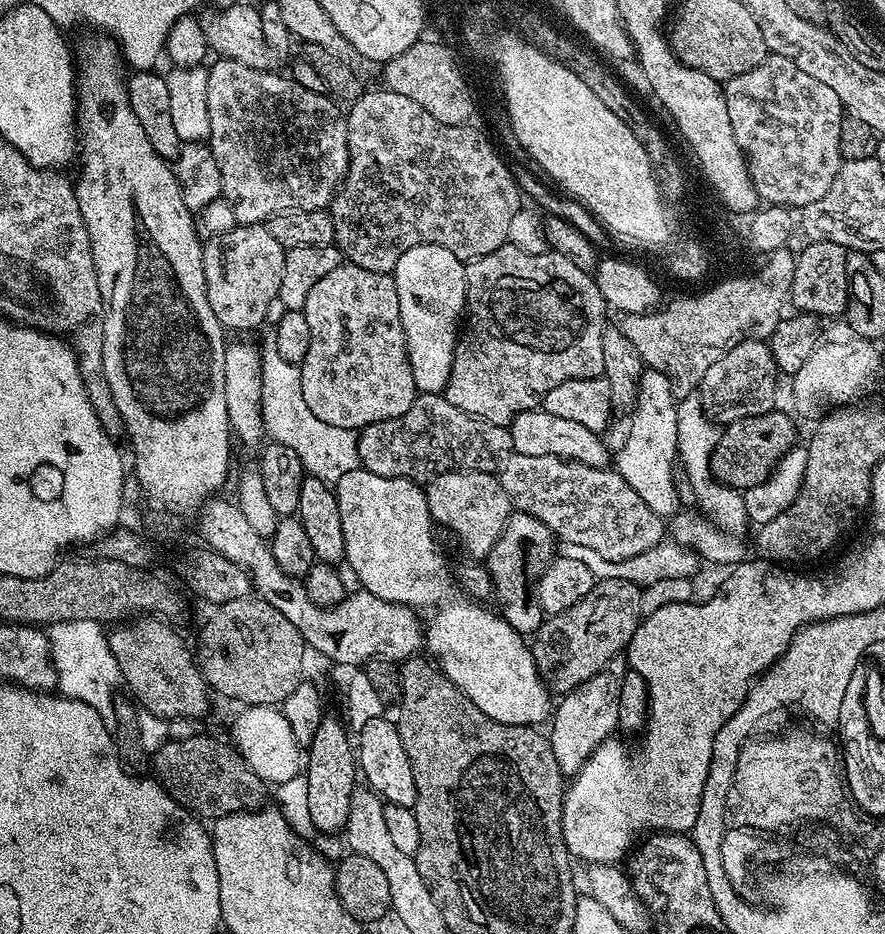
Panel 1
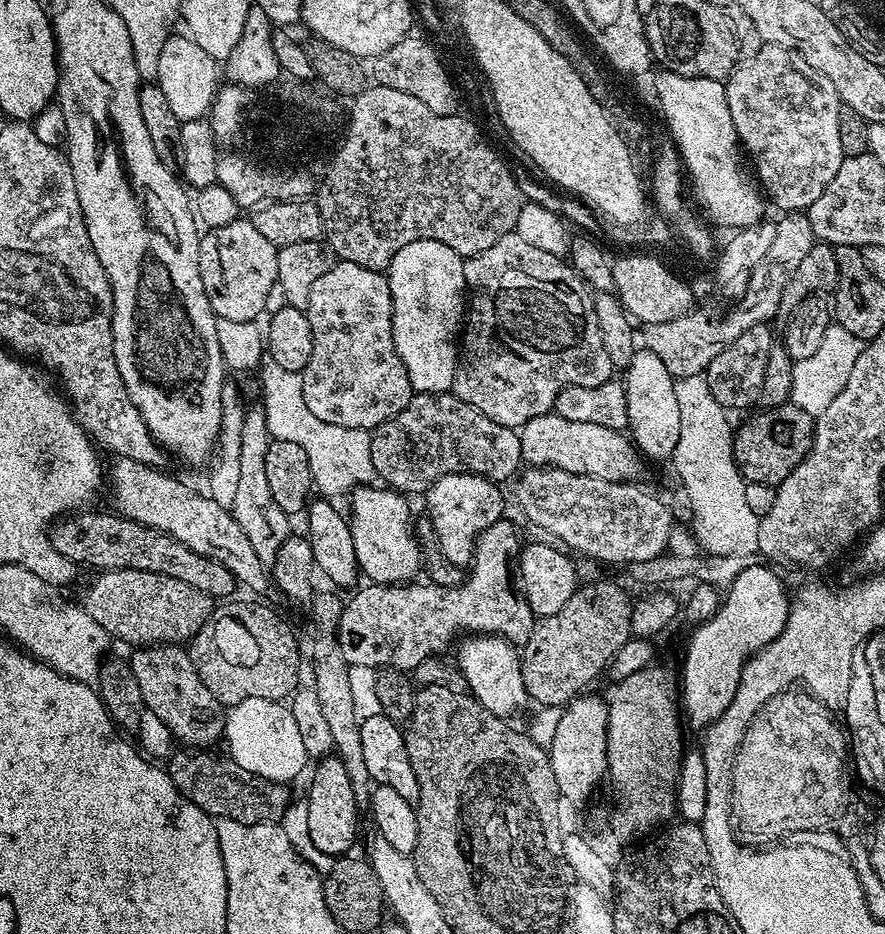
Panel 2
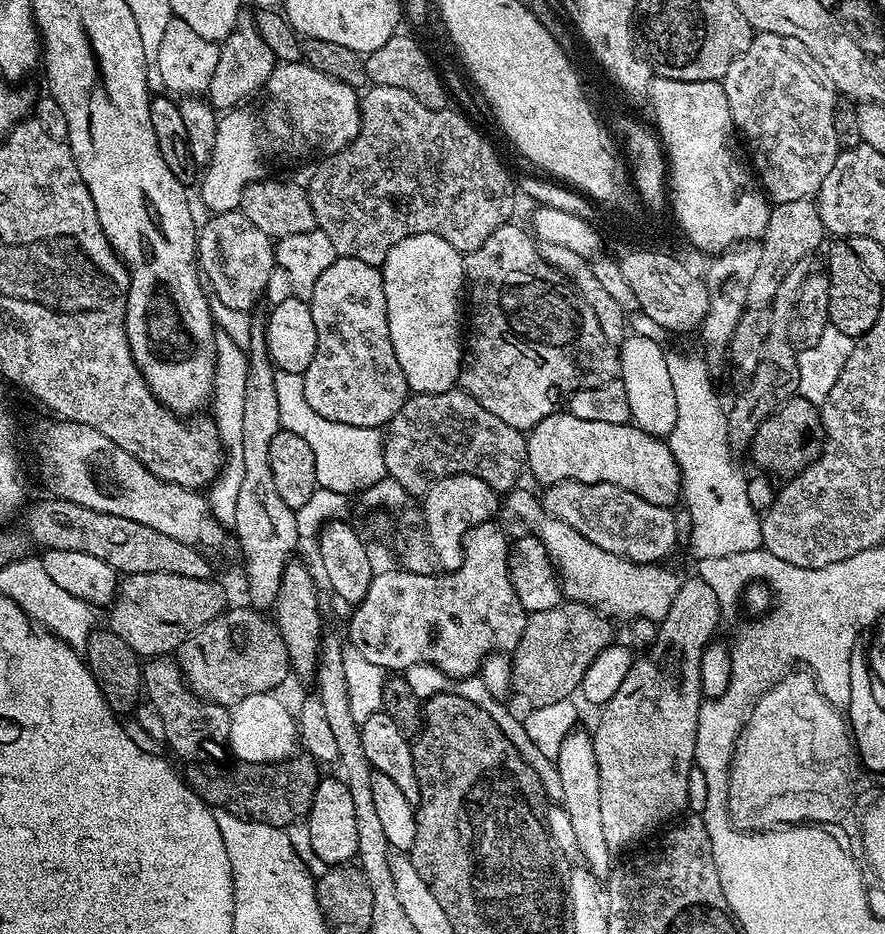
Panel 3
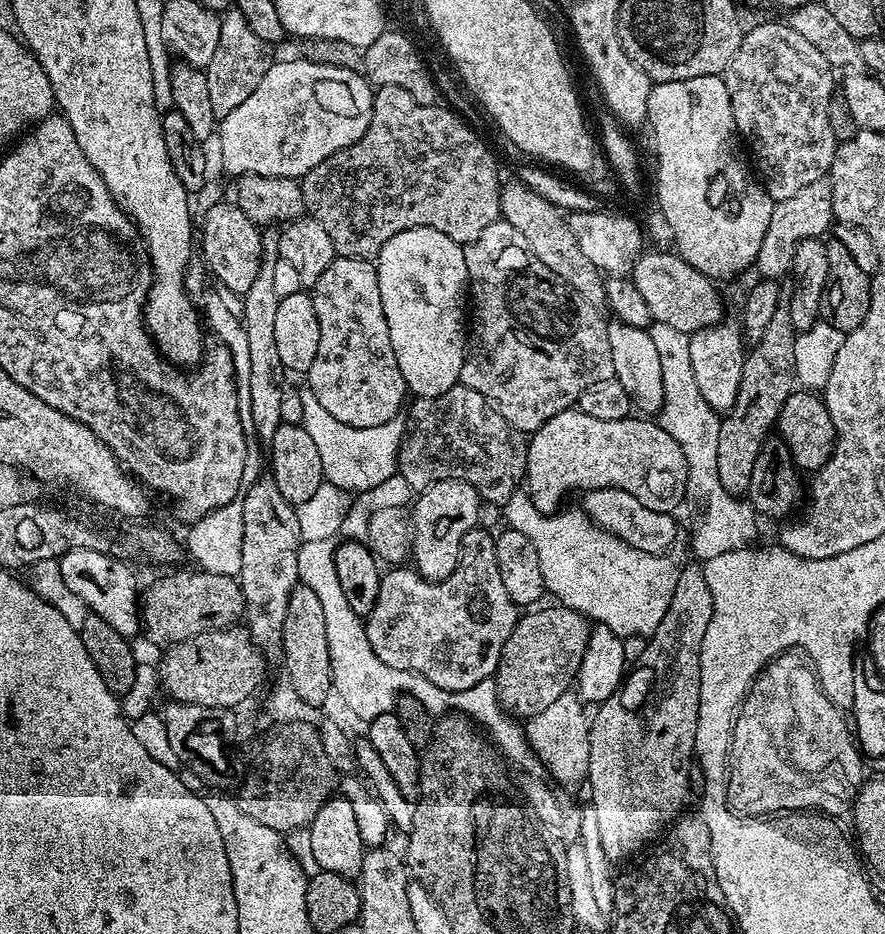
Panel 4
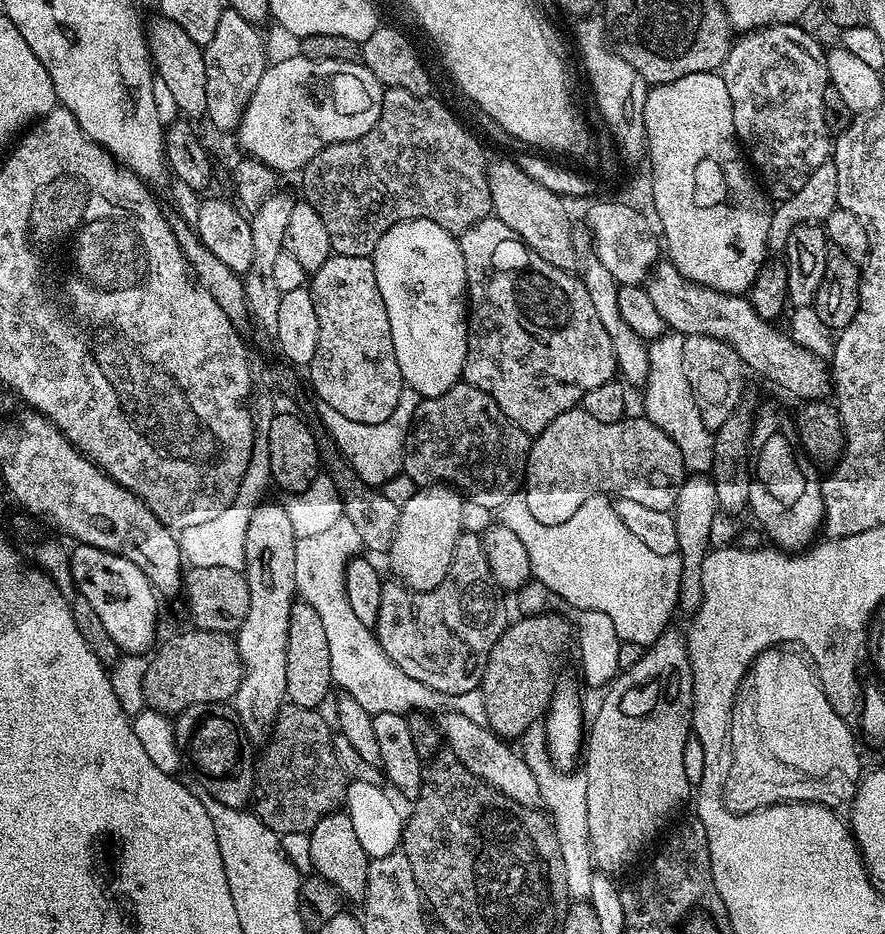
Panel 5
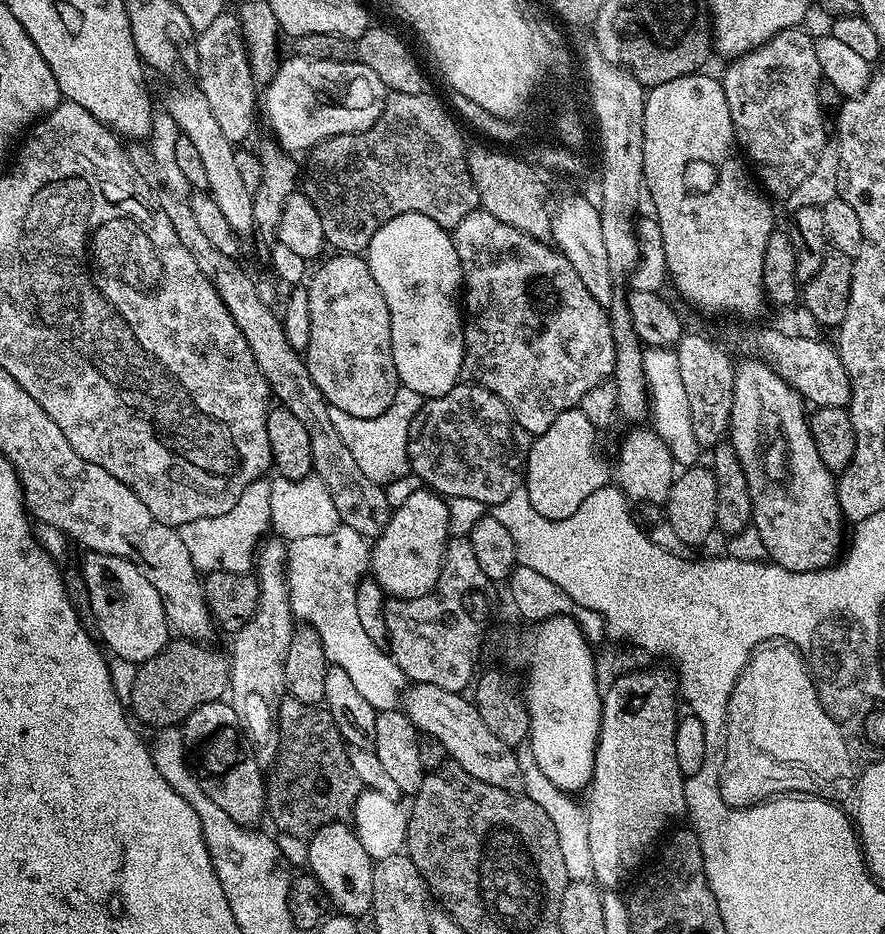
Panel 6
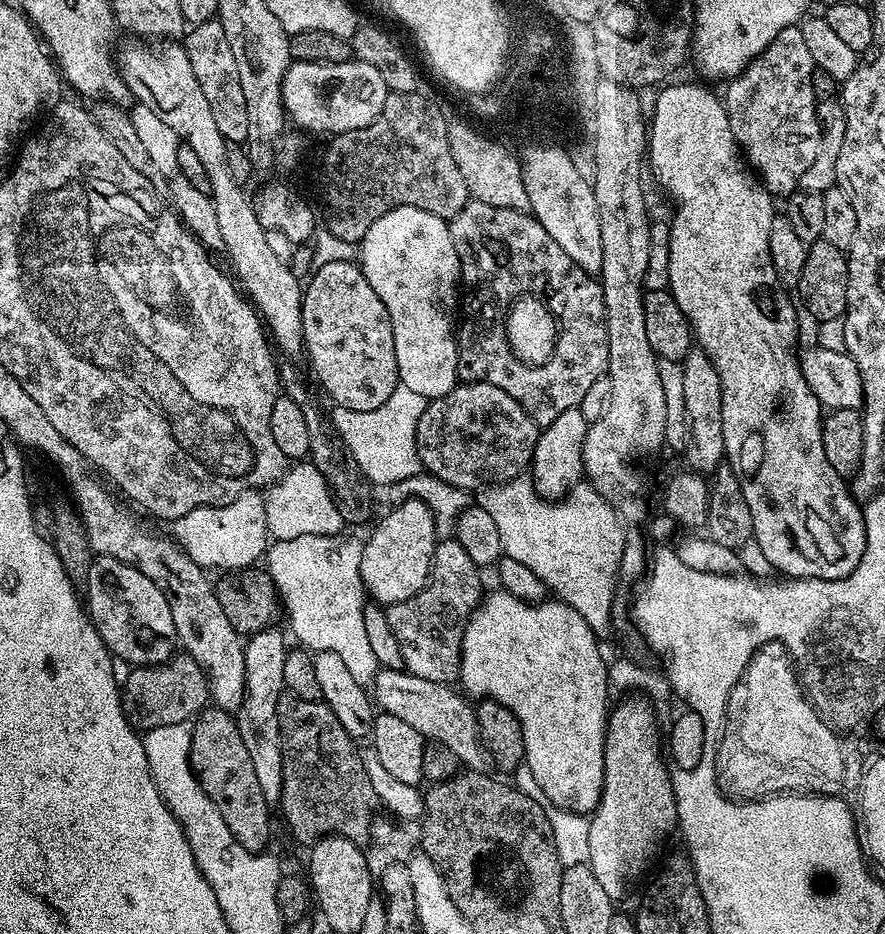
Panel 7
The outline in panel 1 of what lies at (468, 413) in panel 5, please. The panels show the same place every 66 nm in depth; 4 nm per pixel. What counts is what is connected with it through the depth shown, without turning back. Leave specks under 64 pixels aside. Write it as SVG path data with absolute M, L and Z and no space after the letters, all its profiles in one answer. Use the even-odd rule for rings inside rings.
M422 392L417 395L415 402L410 406L410 410L406 410L406 414L402 414L398 418L374 422L373 424L366 425L365 428L359 429L356 438L356 449L358 450L358 458L360 459L361 465L368 472L373 472L386 478L407 478L408 480L417 482L427 482L434 476L440 476L443 472L455 472L457 469L465 472L495 473L499 469L504 457L512 452L512 434L503 424L491 424L488 420L479 420L476 416L471 416L462 410L458 410L458 406L454 406L454 402L450 402L447 395L439 392Z

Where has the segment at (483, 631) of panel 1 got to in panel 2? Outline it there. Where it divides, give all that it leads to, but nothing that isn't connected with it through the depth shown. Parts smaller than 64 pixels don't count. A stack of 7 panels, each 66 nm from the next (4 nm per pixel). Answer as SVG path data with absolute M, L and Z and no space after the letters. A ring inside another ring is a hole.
M360 486L351 493L350 523L361 573L373 584L403 584L422 568L422 548L414 531L414 513L401 493L387 487ZM483 634L469 635L467 638L461 639L459 644L460 668L464 671L465 678L468 679L467 691L478 703L486 706L486 710L490 710L490 714L512 718L512 715L524 703L529 703L530 697L522 682L521 653L518 651L517 645L510 643L502 636Z

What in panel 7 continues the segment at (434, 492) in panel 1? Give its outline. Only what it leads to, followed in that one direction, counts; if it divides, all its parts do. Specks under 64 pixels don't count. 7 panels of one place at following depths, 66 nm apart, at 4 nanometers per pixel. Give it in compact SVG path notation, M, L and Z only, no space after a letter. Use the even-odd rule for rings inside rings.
M406 500L388 510L380 525L363 541L362 582L365 593L381 606L406 602L426 587L436 559L435 516L422 500Z

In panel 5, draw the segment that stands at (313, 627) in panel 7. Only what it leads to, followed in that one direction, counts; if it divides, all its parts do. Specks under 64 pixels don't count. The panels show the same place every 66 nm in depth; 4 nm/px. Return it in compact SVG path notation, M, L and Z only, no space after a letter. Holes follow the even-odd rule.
M340 517L325 532L299 537L294 550L296 591L299 599L314 606L314 611L322 617L326 642L330 646L332 683L337 689L340 688L341 693L354 698L372 716L383 712L407 714L413 710L435 713L449 703L450 697L438 690L430 690L430 686L422 686L422 682L414 682L410 674L402 674L402 670L386 658L386 650L382 650L377 642L375 631L358 622L346 598L346 566L353 556L359 556L364 551L361 535L346 517Z

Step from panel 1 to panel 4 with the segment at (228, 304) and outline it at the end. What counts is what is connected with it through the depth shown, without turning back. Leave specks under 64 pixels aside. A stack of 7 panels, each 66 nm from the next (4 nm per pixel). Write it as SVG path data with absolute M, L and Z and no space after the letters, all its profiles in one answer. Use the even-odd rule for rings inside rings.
M234 202L212 204L204 212L204 229L198 232L198 248L204 251L208 268L217 276L218 284L236 293L250 290L251 283L258 276L260 260L264 256L261 229Z

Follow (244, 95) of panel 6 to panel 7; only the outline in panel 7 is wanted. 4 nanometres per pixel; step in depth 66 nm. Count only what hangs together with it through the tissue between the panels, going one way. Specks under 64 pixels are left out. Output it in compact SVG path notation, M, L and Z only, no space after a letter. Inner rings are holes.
M213 18L189 27L182 43L190 58L190 66L194 66L198 86L202 86L206 102L210 102L210 110L214 110L214 122L218 122L218 130L229 145L243 145L248 140L246 98L242 94L242 82L238 78L238 62L234 62L234 50L230 50L230 42L226 42L226 30L222 30L219 19Z

